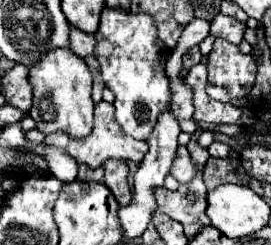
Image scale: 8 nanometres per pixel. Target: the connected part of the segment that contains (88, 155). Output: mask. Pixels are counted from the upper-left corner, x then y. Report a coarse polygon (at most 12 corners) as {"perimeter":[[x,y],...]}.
{"perimeter":[[100,101],[82,139],[46,135],[78,163],[102,167],[114,157],[140,163],[146,141],[124,135],[114,105]]}

